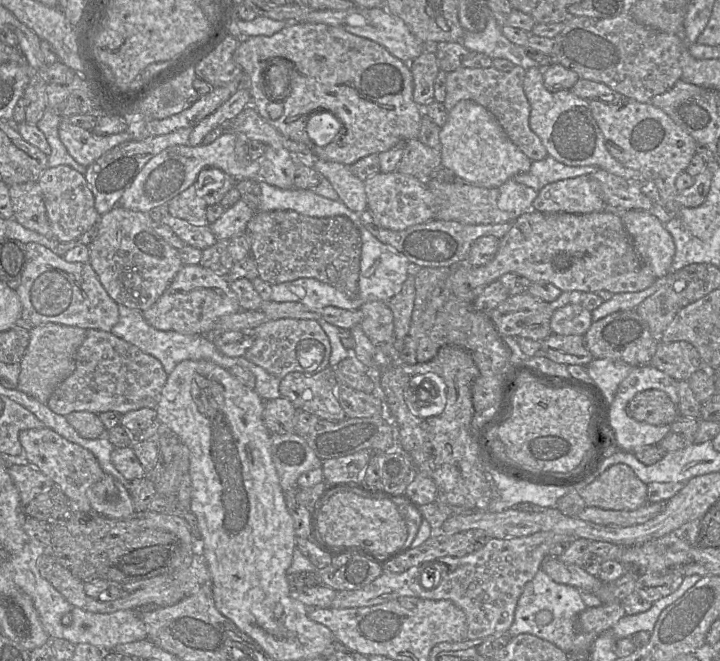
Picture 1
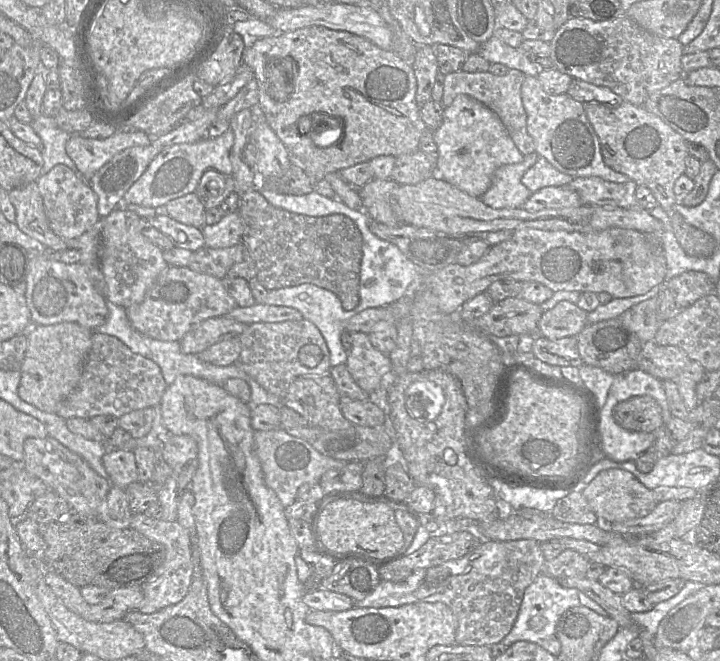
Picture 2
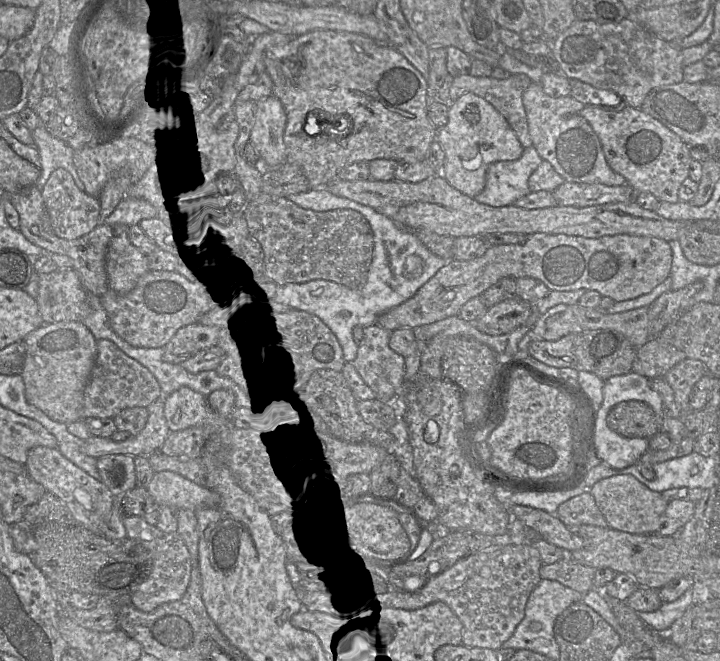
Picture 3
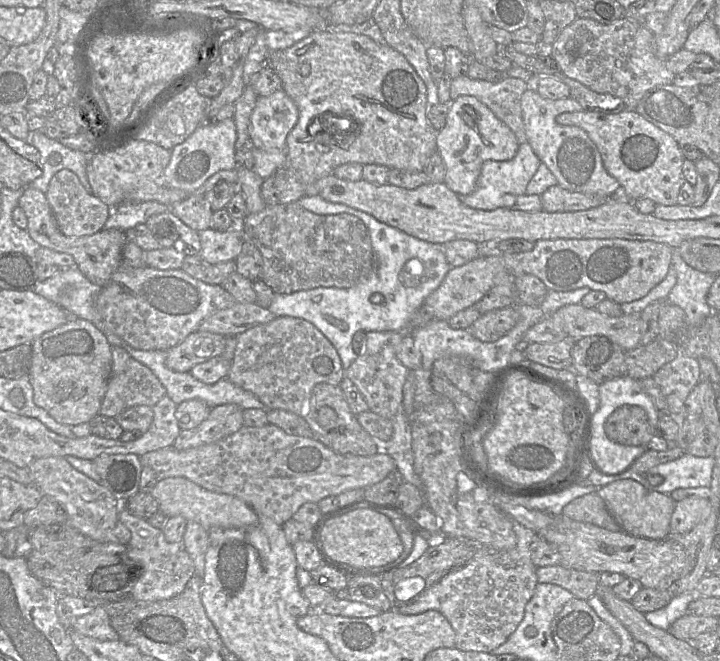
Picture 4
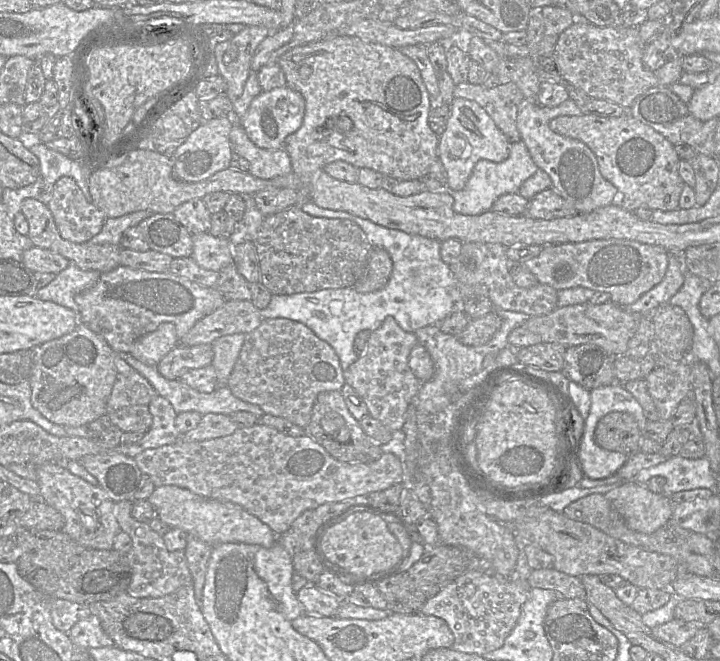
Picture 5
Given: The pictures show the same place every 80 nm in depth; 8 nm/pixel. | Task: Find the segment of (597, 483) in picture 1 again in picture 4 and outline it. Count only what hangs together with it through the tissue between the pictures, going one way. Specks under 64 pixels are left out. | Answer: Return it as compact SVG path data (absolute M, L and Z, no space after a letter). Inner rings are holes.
M633 479L607 484L601 487L597 494L604 500L607 509L626 533L653 540L662 540L669 536L670 521L676 503L670 495L650 491Z

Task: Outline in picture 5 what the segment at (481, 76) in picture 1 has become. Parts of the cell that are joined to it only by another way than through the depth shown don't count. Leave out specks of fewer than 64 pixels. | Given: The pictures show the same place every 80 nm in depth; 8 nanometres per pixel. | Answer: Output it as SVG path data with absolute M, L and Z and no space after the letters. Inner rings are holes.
M466 81L455 85L453 97L476 102L488 113L510 143L521 141L516 118L518 106L524 97L513 82L488 89L483 84L471 84Z

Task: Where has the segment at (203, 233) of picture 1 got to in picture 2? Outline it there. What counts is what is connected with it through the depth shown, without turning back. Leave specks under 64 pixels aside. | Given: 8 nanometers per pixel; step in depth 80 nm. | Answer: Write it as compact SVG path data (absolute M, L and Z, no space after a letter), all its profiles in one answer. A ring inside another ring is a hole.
M156 215L149 219L153 227L168 236L174 247L184 248L195 252L205 247L201 228L182 224L168 215Z

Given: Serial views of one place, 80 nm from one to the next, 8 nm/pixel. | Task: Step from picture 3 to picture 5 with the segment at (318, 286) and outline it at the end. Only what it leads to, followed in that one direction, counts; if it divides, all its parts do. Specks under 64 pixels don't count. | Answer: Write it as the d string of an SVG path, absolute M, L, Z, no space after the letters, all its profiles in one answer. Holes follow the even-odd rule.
M312 201L305 203L301 209L313 217L348 219L356 223L372 247L383 248L389 253L393 262L389 281L383 289L369 293L345 287L272 294L267 307L260 310L264 319L287 318L303 323L334 349L344 371L359 357L353 349L353 341L359 331L374 331L387 316L392 316L404 331L414 332L427 325L439 324L454 311L454 301L450 296L454 277L449 264L441 259L440 241L383 227L345 211L324 209Z

